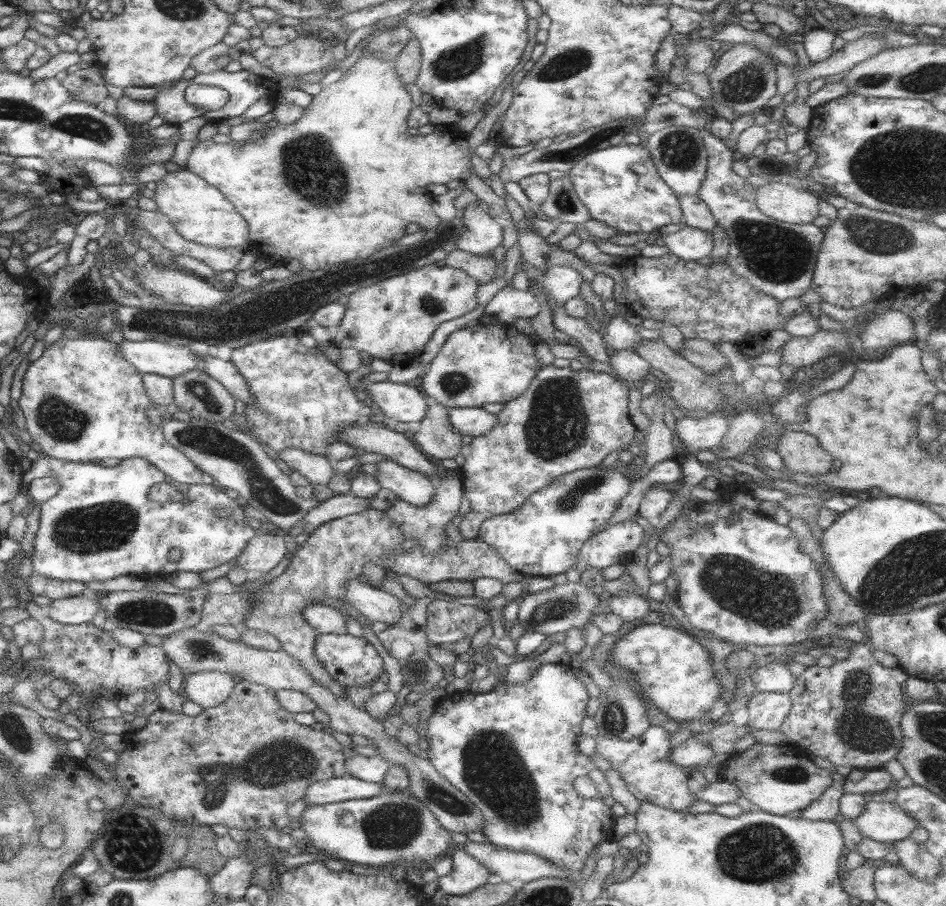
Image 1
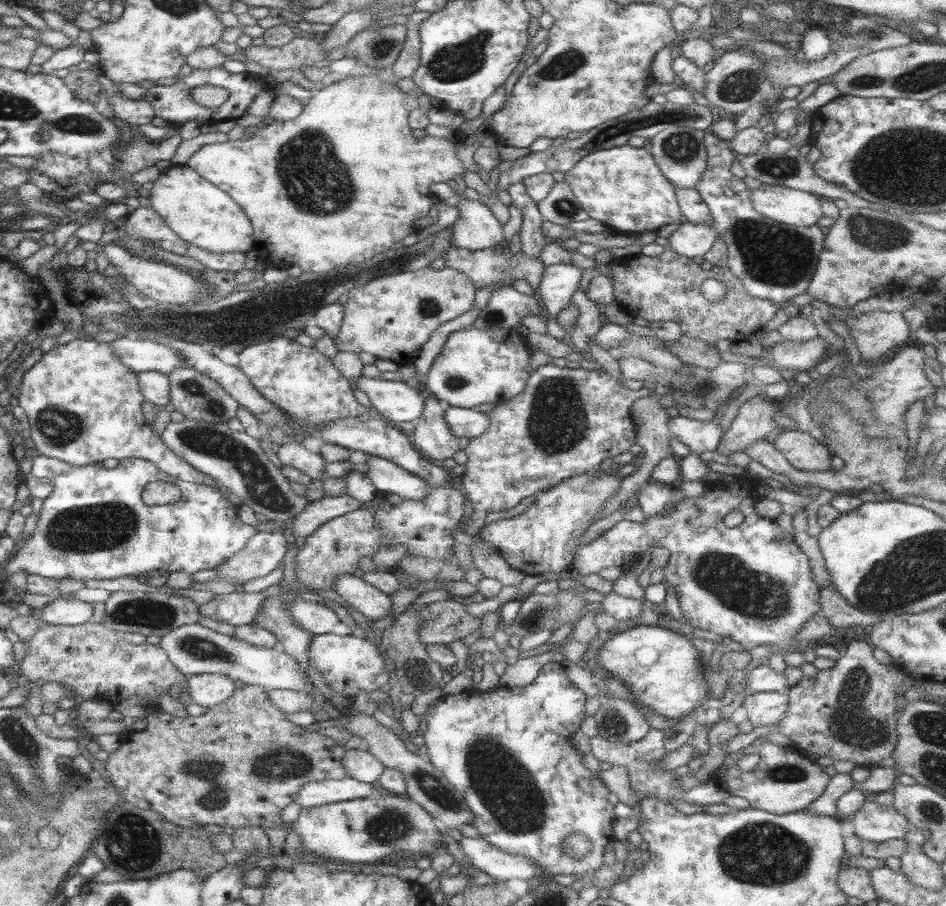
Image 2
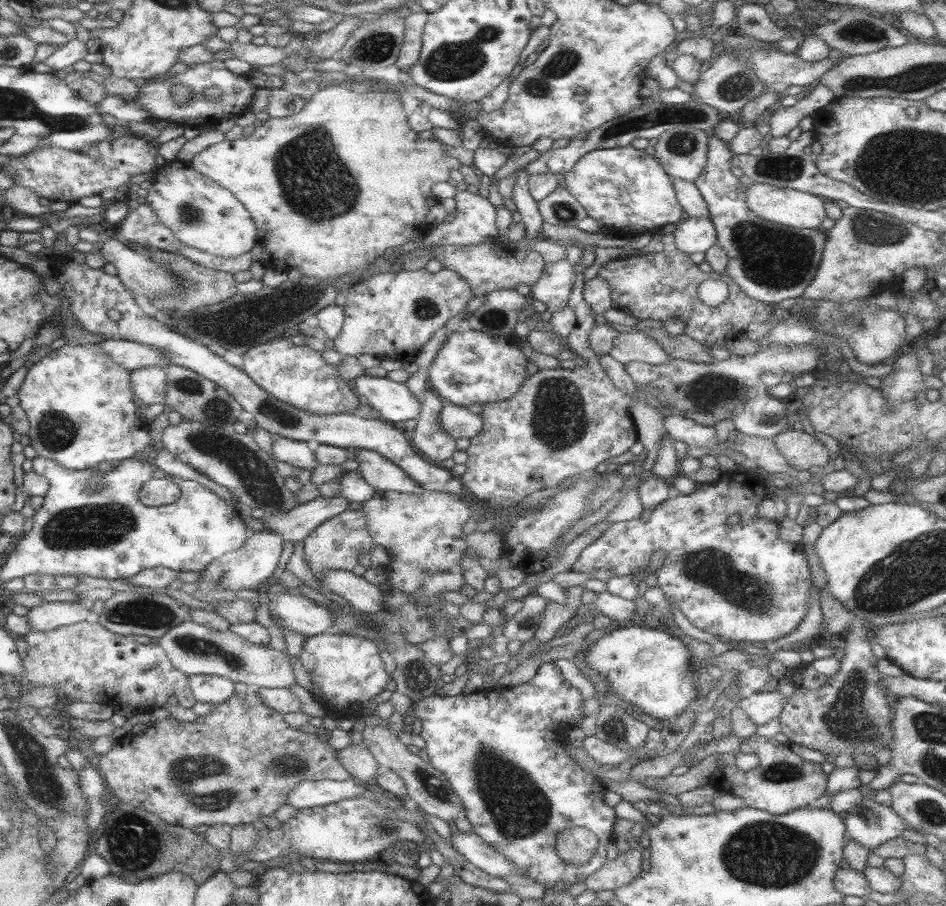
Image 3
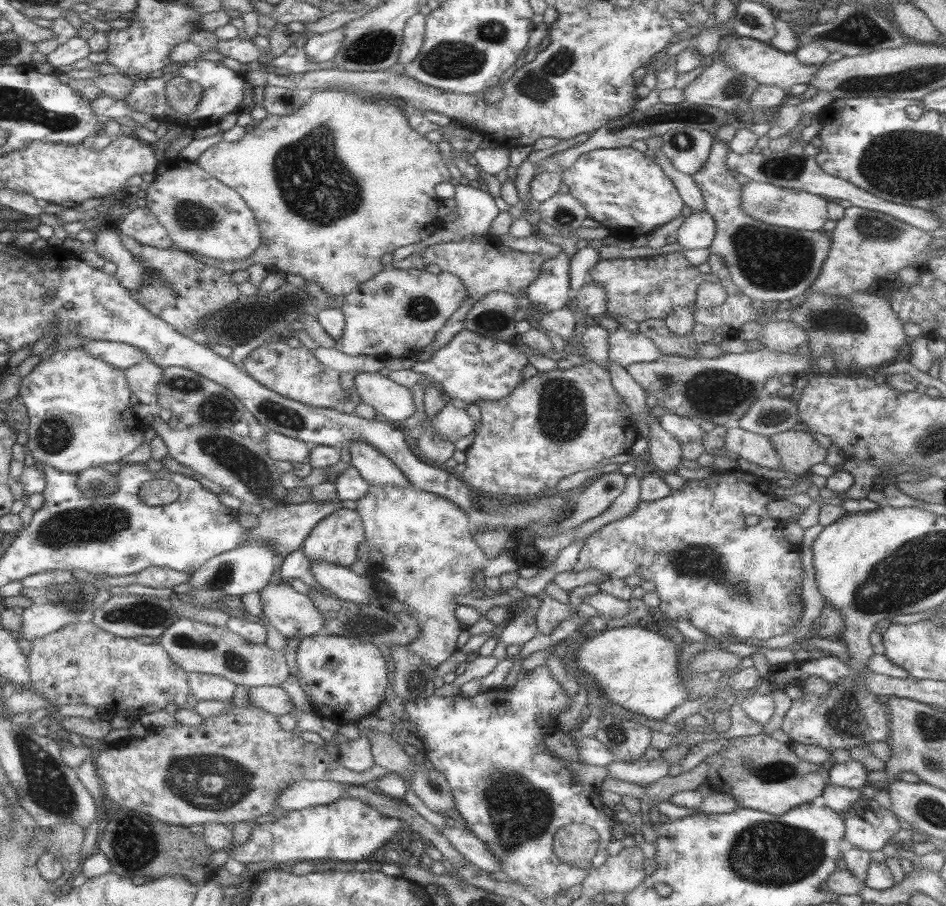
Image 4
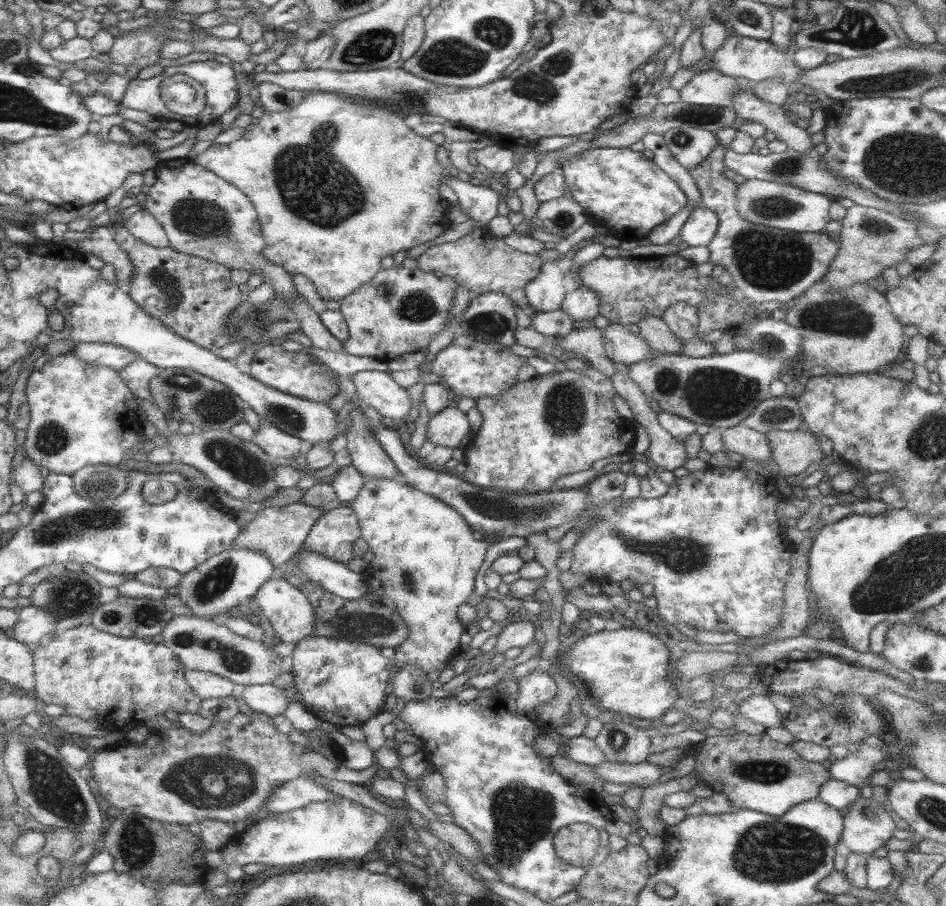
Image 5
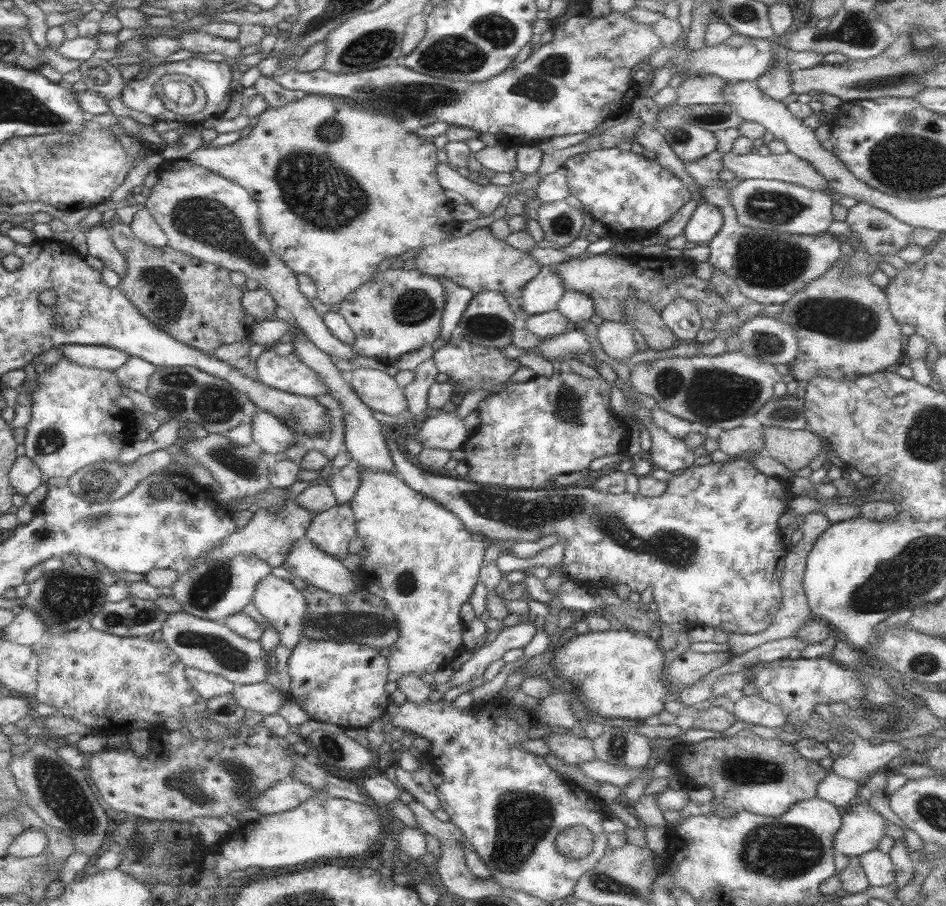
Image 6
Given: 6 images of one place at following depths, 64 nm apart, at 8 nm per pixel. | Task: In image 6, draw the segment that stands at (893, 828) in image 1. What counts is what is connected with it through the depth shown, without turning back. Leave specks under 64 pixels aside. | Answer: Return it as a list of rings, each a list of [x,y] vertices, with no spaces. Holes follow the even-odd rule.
[[[855,800],[847,810],[841,812],[841,826],[833,838],[833,852],[847,858],[873,852],[879,840],[885,836],[885,824],[887,820],[873,812],[867,802]]]

